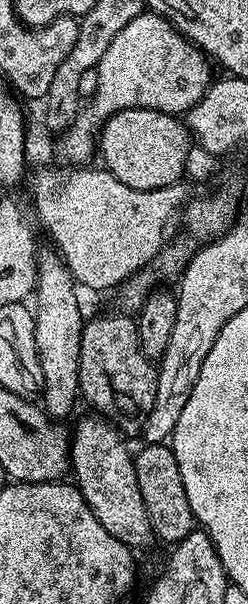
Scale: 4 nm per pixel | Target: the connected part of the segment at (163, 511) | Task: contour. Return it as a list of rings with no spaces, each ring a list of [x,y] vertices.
[[[152,444],[141,454],[135,455],[138,492],[142,492],[142,504],[150,520],[150,528],[157,539],[175,544],[186,540],[194,529],[194,519],[190,512],[190,500],[186,500],[186,484],[182,484],[182,472],[178,472],[178,460],[171,445]]]

